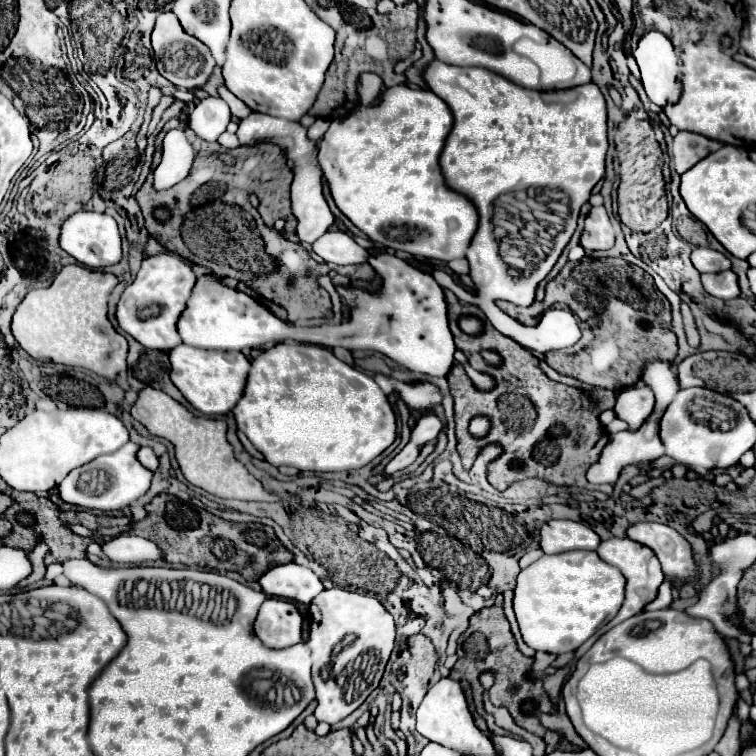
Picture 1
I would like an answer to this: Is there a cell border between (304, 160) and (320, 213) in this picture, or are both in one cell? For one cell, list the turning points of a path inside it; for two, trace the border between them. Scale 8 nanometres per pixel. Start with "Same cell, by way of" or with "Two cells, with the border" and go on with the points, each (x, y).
Same cell, by way of (305, 190)

